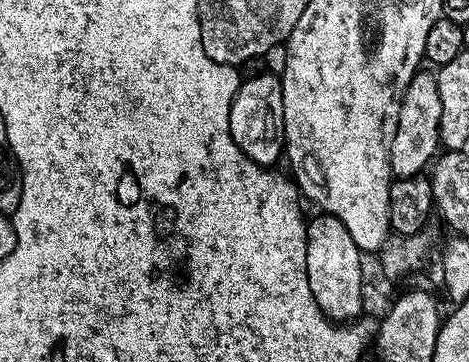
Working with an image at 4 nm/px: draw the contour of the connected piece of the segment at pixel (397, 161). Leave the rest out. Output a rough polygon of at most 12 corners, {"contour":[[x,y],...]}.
{"contour":[[419,72],[402,97],[394,178],[421,175],[440,150],[440,88]]}

